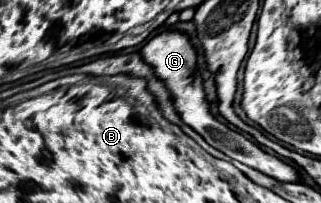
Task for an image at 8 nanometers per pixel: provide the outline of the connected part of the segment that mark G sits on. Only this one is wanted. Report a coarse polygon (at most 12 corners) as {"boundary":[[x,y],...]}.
{"boundary":[[181,32],[141,50],[181,120],[207,144],[281,182],[297,172],[215,120]]}

